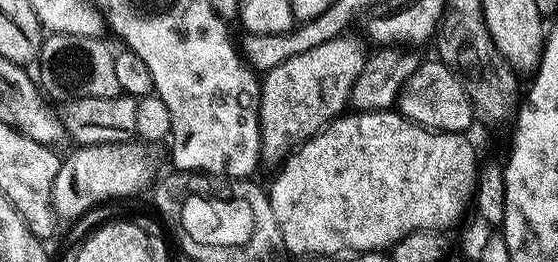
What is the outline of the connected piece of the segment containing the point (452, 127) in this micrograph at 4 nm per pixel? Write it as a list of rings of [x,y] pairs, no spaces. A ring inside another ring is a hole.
[[[437,60],[419,61],[414,66],[409,78],[402,83],[398,92],[396,110],[411,122],[416,122],[428,130],[447,134],[469,131],[469,126],[476,122],[474,105],[470,103],[470,98],[462,86],[461,80]]]

